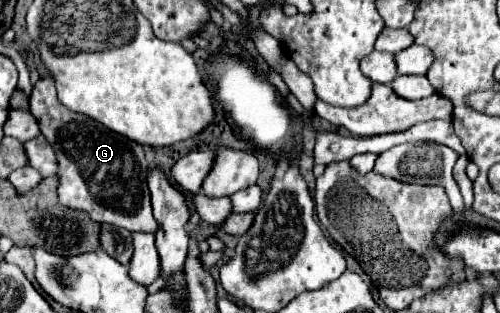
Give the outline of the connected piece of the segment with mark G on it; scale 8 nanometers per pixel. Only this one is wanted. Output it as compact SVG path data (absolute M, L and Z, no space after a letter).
M51 77L39 79L35 83L29 101L31 101L31 115L37 119L41 133L51 143L51 147L55 147L57 167L59 167L59 171L57 171L59 203L65 207L89 213L89 217L97 223L117 225L127 231L155 233L157 223L151 215L151 197L149 197L149 189L147 189L147 159L145 159L143 145L109 131L101 123L95 123L93 119L89 119L81 113L73 113L67 107L63 107L57 101L57 93L55 93Z

